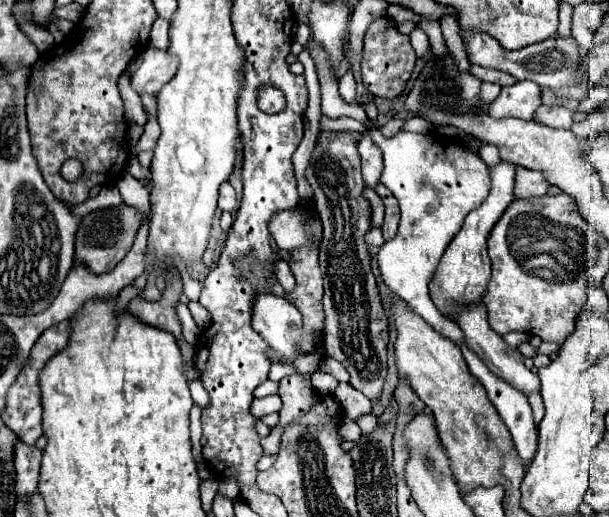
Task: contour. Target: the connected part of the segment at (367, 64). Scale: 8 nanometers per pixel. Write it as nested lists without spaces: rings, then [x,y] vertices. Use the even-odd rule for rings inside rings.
[[[379,18],[375,20],[367,34],[365,34],[365,46],[363,46],[363,84],[373,96],[381,98],[395,98],[405,90],[407,80],[413,74],[415,68],[415,50],[411,48],[409,36],[403,36],[397,32],[395,24],[389,18]]]

